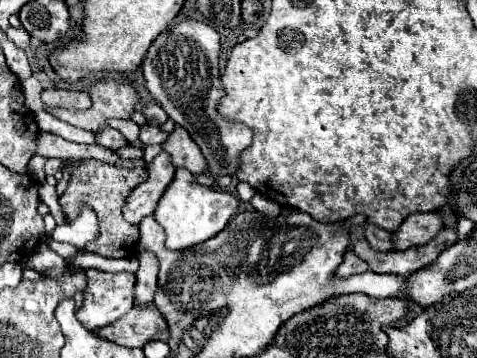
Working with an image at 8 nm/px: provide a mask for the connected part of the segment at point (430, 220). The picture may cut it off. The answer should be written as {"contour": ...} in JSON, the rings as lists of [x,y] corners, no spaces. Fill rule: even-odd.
{"contour":[[[412,213],[404,219],[400,231],[392,233],[392,249],[404,251],[414,245],[424,245],[438,233],[440,227],[442,219],[436,213]]]}

